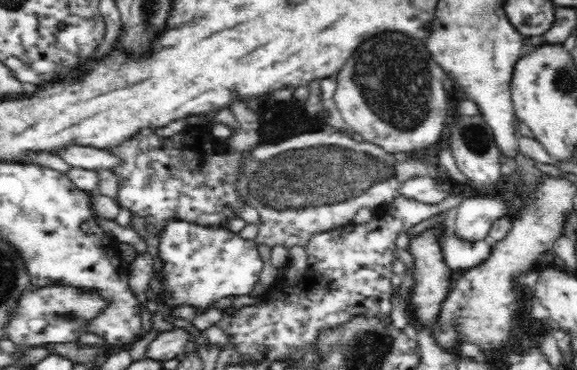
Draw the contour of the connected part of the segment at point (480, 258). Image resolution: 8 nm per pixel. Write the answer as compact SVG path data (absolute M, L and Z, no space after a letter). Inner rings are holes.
M452 228L446 232L441 245L445 262L454 271L476 269L487 261L491 249L493 249L493 243L487 239L476 243L457 239Z

